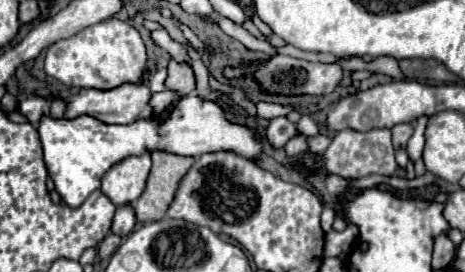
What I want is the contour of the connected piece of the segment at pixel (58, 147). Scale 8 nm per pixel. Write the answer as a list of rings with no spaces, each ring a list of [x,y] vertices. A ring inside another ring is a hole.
[[[195,93],[179,97],[169,111],[157,115],[149,113],[147,117],[139,117],[127,125],[103,125],[103,121],[95,121],[95,117],[75,117],[75,121],[63,121],[63,117],[53,119],[51,115],[43,115],[39,123],[39,139],[49,177],[69,207],[79,207],[95,189],[99,189],[103,175],[127,157],[159,149],[183,157],[233,151],[239,157],[247,157],[257,163],[263,153],[261,139],[253,127],[231,123],[227,119],[227,111],[219,103],[201,99]]]

